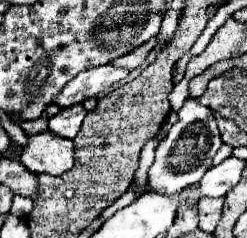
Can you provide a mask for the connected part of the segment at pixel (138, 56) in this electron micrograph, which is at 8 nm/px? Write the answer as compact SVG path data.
M150 39L148 43L142 43L140 47L136 47L134 51L130 51L128 55L122 55L120 59L114 59L110 65L122 67L122 69L126 69L126 71L132 71L132 69L136 69L136 67L144 61L144 57L152 51L154 45L156 45L156 39Z

